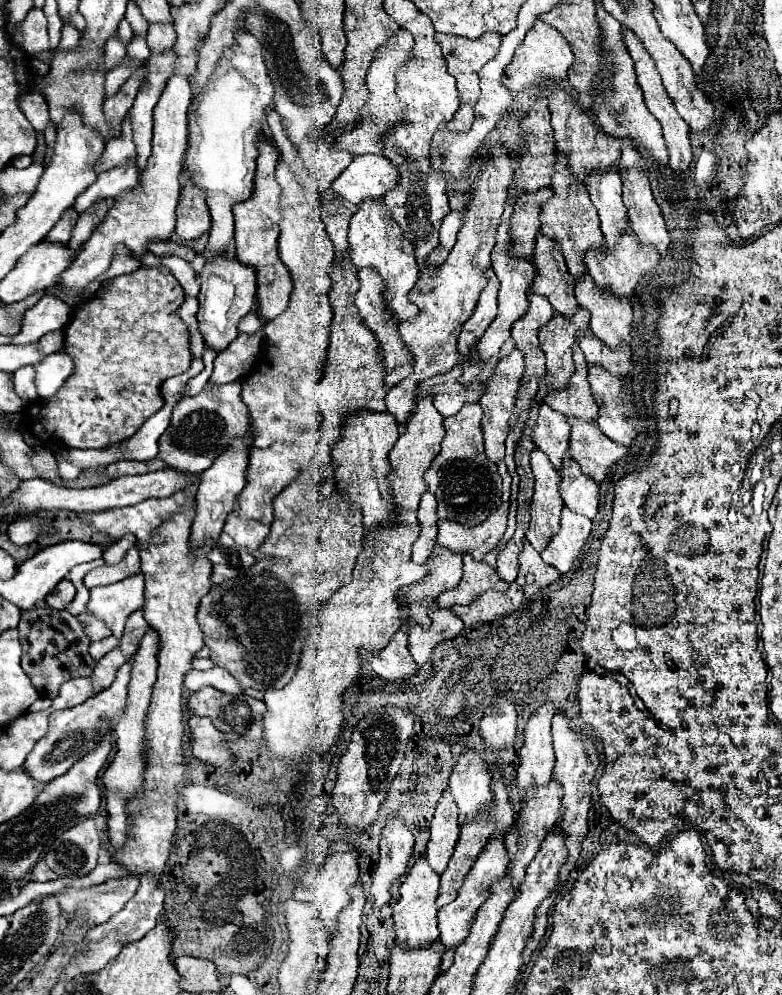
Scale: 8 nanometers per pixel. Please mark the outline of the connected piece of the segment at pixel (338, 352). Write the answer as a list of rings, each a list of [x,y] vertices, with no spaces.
[[[349,250],[343,256],[343,262],[333,262],[329,276],[333,280],[333,286],[329,290],[331,308],[335,312],[331,320],[331,344],[327,352],[327,364],[325,374],[321,382],[315,386],[317,404],[321,408],[321,414],[325,412],[325,418],[321,420],[317,436],[321,436],[321,444],[317,444],[315,454],[321,458],[321,470],[325,482],[321,484],[321,494],[329,496],[335,488],[333,482],[333,466],[331,466],[331,446],[341,440],[341,426],[345,418],[347,408],[373,408],[381,410],[385,408],[385,394],[387,388],[383,388],[383,370],[381,370],[381,358],[377,358],[377,338],[373,338],[373,332],[357,318],[357,306],[353,306],[353,294],[357,294],[357,266],[351,264]]]

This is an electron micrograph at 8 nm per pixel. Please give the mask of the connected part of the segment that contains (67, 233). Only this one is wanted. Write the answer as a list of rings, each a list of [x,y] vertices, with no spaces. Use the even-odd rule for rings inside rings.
[[[71,208],[65,210],[65,214],[61,214],[59,222],[51,228],[51,232],[47,234],[45,240],[49,240],[49,242],[69,242],[69,238],[71,238],[71,230],[73,230],[77,218],[79,218],[77,212],[73,212]]]

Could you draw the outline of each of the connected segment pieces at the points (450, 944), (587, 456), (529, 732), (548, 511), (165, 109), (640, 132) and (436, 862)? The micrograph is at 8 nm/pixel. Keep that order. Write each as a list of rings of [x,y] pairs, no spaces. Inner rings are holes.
[[[493,834],[493,840],[489,840],[485,844],[485,850],[481,852],[481,858],[477,858],[477,862],[473,864],[473,870],[469,870],[469,878],[465,878],[465,884],[461,884],[457,898],[453,902],[449,902],[449,906],[443,906],[439,910],[439,932],[441,932],[439,938],[447,948],[457,948],[465,940],[465,936],[469,934],[469,924],[471,924],[477,908],[489,898],[489,886],[505,874],[509,856],[505,854],[503,838],[505,838],[505,834]]]
[[[567,418],[571,426],[569,454],[581,466],[581,470],[595,482],[601,482],[611,464],[627,456],[627,448],[611,442],[593,422],[577,422]]]
[[[543,702],[539,708],[533,710],[531,718],[525,726],[525,742],[519,750],[521,766],[517,770],[517,788],[519,794],[525,796],[525,790],[529,786],[547,784],[551,780],[555,754],[551,744],[551,718],[555,714],[555,708],[551,702]]]
[[[531,450],[531,470],[535,476],[535,494],[531,502],[531,526],[527,530],[527,540],[541,552],[547,542],[559,530],[561,518],[561,494],[559,494],[559,474],[541,450]]]
[[[173,76],[169,78],[157,106],[153,112],[153,152],[147,160],[147,166],[139,178],[139,184],[121,194],[107,218],[93,232],[89,242],[85,242],[83,250],[75,258],[75,262],[61,274],[59,282],[65,286],[65,292],[73,292],[83,296],[83,290],[89,282],[107,272],[109,262],[115,252],[115,244],[123,242],[135,258],[147,250],[149,240],[167,240],[175,230],[175,206],[181,190],[181,172],[183,172],[183,156],[187,150],[187,108],[191,104],[191,86],[185,78]]]
[[[597,4],[597,18],[599,18],[603,34],[605,34],[605,42],[601,42],[601,46],[605,46],[609,50],[609,58],[613,58],[613,78],[609,78],[609,94],[605,94],[605,96],[593,94],[591,112],[597,116],[599,126],[607,134],[611,134],[615,138],[629,136],[639,150],[645,150],[659,164],[667,166],[669,158],[667,158],[667,148],[665,148],[665,140],[663,140],[663,134],[661,134],[661,124],[647,110],[647,106],[643,102],[643,94],[641,94],[641,88],[637,84],[635,70],[633,70],[633,60],[631,60],[627,48],[621,42],[621,24],[609,12],[605,12],[601,4]]]
[[[449,790],[443,792],[437,810],[433,814],[431,826],[429,826],[431,840],[427,844],[427,862],[429,866],[437,872],[443,874],[449,858],[453,856],[457,836],[459,836],[459,814],[457,814],[457,804],[453,802],[453,796]]]

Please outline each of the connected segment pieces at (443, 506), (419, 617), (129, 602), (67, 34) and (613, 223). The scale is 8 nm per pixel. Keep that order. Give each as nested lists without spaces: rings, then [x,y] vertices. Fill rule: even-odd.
[[[469,402],[469,406],[463,406],[463,410],[459,410],[453,418],[443,420],[445,438],[441,442],[441,450],[435,456],[431,468],[425,472],[429,492],[435,494],[439,502],[437,516],[441,520],[457,520],[463,526],[473,526],[483,522],[489,516],[489,512],[499,504],[499,488],[493,484],[493,480],[501,476],[497,472],[497,466],[489,462],[489,458],[483,452],[481,418],[481,406],[477,402]],[[471,478],[475,478],[475,482],[465,482],[465,486],[459,486],[463,484],[461,480]]]
[[[435,546],[433,554],[427,560],[429,572],[425,580],[411,584],[403,588],[403,620],[407,622],[409,618],[415,618],[419,624],[429,626],[429,616],[427,610],[435,604],[437,596],[449,588],[455,588],[461,580],[461,554],[453,554],[451,550],[445,550],[443,546]]]
[[[143,574],[129,576],[117,584],[97,586],[91,590],[87,610],[101,618],[117,640],[123,636],[125,620],[143,606]]]
[[[65,24],[63,38],[61,38],[57,50],[73,50],[73,46],[77,46],[77,42],[79,42],[79,36],[81,36],[79,30],[75,30],[71,24]]]
[[[615,166],[613,170],[601,170],[601,174],[593,174],[593,178],[589,178],[585,186],[591,194],[593,206],[599,212],[601,230],[607,240],[607,246],[611,248],[615,240],[623,234],[623,230],[629,228],[627,208],[623,206],[623,200],[621,200],[619,172]]]

